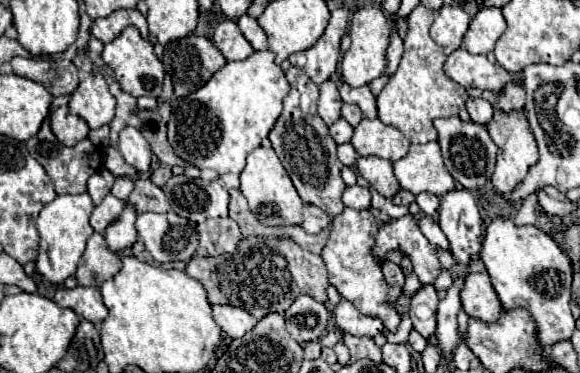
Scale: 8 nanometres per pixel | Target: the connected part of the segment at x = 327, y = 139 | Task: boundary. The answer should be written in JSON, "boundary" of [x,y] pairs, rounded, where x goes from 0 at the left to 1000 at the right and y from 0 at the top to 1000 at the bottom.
{"boundary":[[[502,180],[495,196],[498,249],[488,265],[488,303],[464,357],[464,378],[481,416],[488,448],[495,453],[516,528],[526,544],[540,544],[553,555],[571,582],[591,571],[595,550],[588,539],[588,517],[595,491],[588,480],[588,432],[581,426],[581,383],[567,362],[567,340],[547,303],[547,260],[550,233],[512,180]]]}

